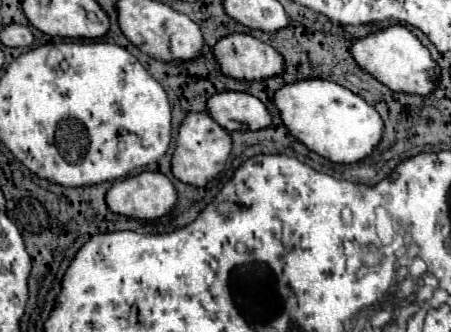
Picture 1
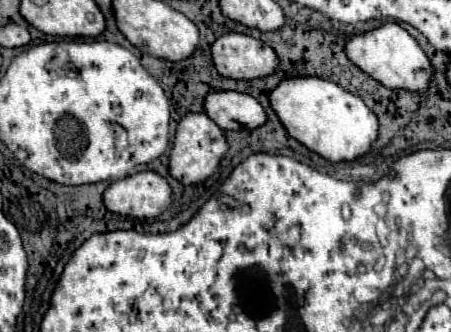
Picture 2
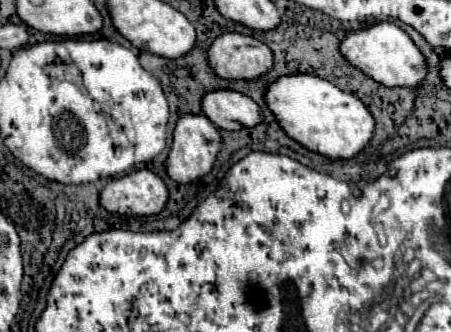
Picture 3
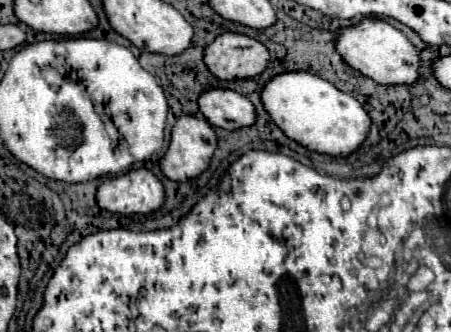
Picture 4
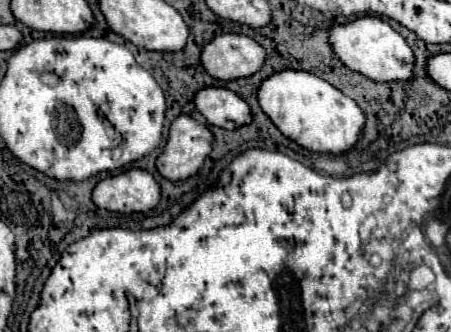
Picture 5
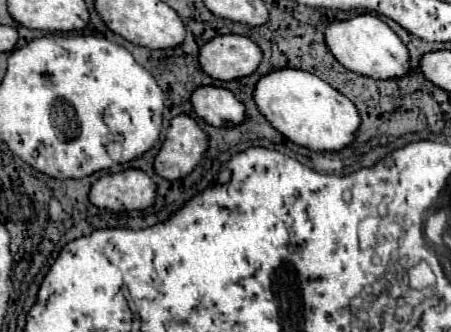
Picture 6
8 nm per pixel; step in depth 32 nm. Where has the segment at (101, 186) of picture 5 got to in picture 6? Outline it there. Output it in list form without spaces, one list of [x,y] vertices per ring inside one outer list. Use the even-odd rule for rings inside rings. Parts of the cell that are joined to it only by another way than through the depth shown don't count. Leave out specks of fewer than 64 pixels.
[[[128,168],[116,174],[100,176],[88,194],[90,202],[98,208],[106,208],[112,212],[118,210],[144,210],[154,198],[154,182],[148,174],[136,168]]]

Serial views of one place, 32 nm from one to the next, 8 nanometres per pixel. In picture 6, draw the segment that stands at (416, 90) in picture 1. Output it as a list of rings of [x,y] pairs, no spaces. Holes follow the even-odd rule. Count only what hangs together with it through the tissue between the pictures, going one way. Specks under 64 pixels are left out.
[[[358,14],[350,20],[334,20],[324,30],[326,46],[332,56],[348,70],[376,80],[400,78],[408,72],[408,50],[386,22],[372,14]]]

